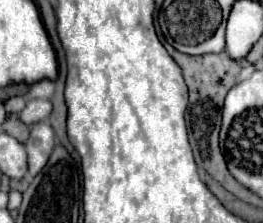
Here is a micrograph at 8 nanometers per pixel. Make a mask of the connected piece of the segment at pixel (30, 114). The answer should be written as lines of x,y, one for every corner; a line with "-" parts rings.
31,99
25,109
21,111
21,121
25,125
33,125
33,123
39,123
43,119
47,119
51,113
51,101
47,99

